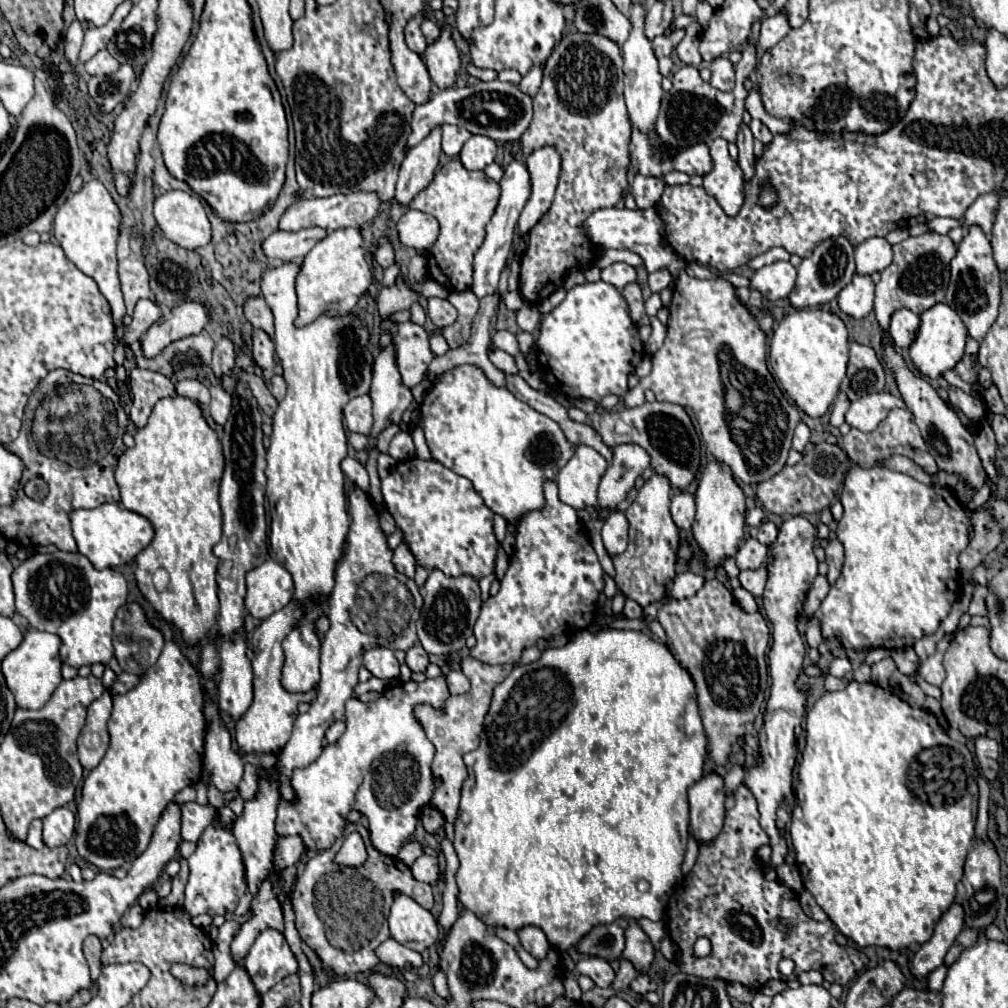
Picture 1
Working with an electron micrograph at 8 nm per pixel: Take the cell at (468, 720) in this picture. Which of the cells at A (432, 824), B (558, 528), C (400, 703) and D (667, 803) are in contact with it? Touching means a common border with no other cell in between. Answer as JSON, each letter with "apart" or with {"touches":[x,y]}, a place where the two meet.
{"A":{"touches":[440,811]},"B":{"touches":[501,664]},"C":{"touches":[430,740]},"D":{"touches":[487,713]}}

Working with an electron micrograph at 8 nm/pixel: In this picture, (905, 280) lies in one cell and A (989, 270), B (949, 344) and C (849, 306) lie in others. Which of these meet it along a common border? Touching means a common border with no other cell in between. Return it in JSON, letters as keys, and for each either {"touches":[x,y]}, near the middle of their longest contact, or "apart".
{"A":{"touches":[950,273]},"B":{"touches":[931,307]},"C":{"touches":[874,294]}}

